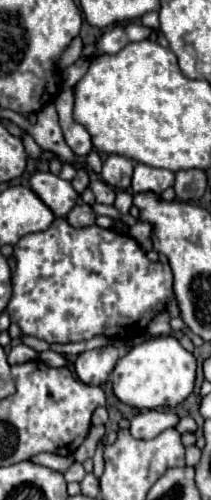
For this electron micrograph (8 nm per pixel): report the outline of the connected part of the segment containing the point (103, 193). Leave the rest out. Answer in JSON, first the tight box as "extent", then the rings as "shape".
{"extent":[90,181,116,205],"shape":[[[92,181],[90,183],[90,189],[96,195],[96,201],[98,203],[104,203],[104,205],[112,205],[114,203],[116,191],[112,187],[108,187],[104,181]]]}

